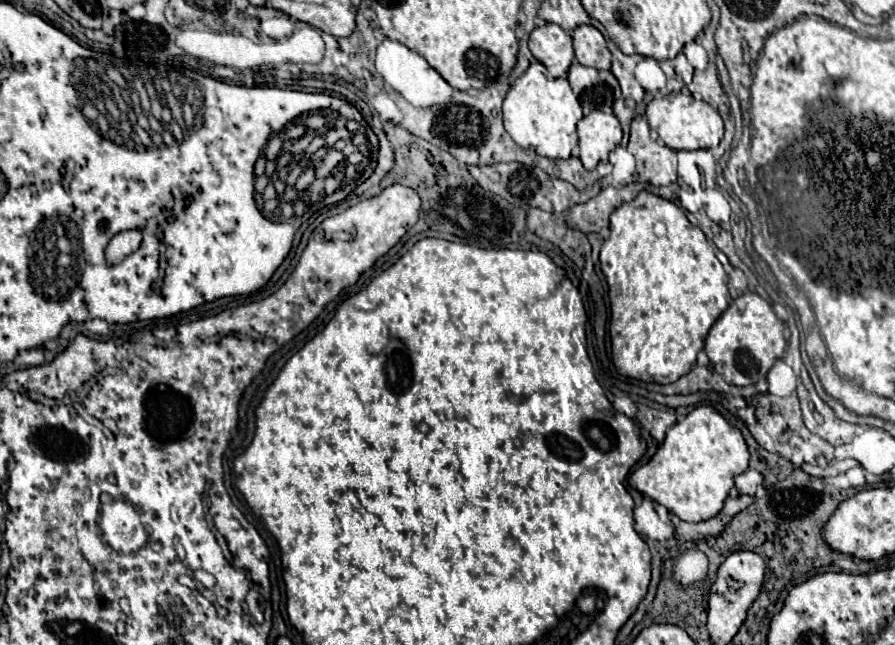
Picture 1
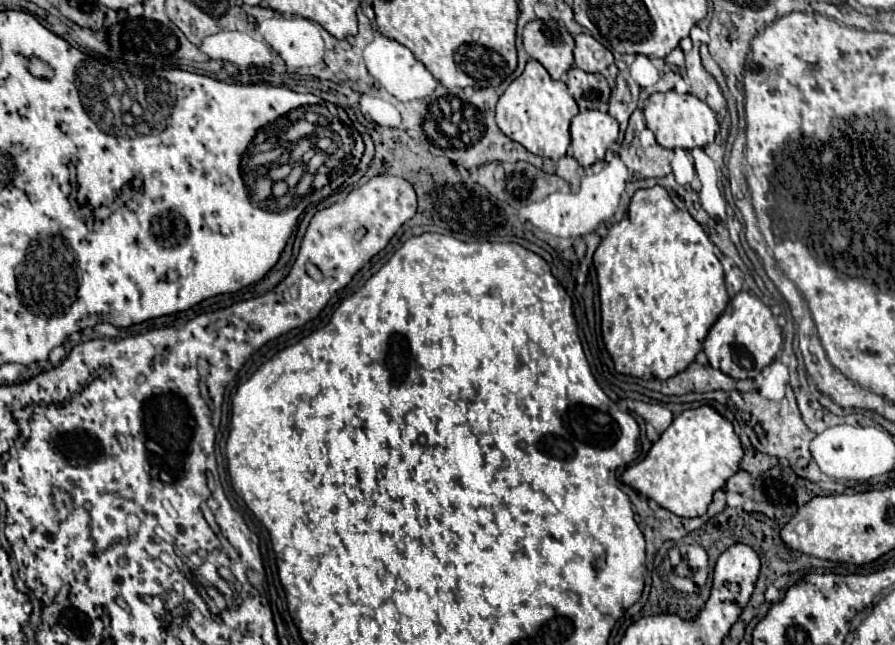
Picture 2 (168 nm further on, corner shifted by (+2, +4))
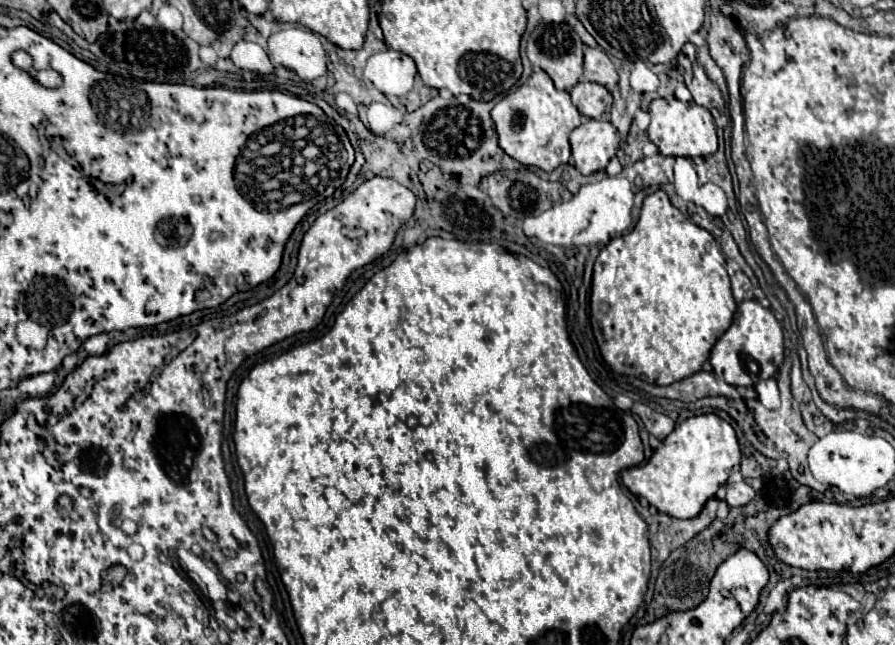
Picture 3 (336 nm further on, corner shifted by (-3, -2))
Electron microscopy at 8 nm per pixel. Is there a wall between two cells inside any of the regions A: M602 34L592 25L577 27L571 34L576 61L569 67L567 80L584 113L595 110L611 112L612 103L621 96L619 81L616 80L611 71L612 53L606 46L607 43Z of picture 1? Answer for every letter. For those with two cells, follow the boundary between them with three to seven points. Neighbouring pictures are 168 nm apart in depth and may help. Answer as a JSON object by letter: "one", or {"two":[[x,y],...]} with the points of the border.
{"A":{"two":[[576,61],[593,68],[610,70]]}}

